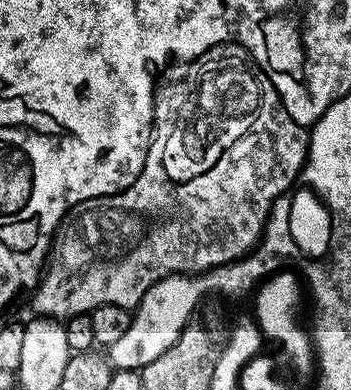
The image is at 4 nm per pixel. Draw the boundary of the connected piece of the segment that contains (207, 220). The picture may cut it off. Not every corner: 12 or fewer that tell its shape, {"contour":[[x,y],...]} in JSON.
{"contour":[[229,41],[118,195],[51,235],[34,316],[244,260],[307,135]]}

